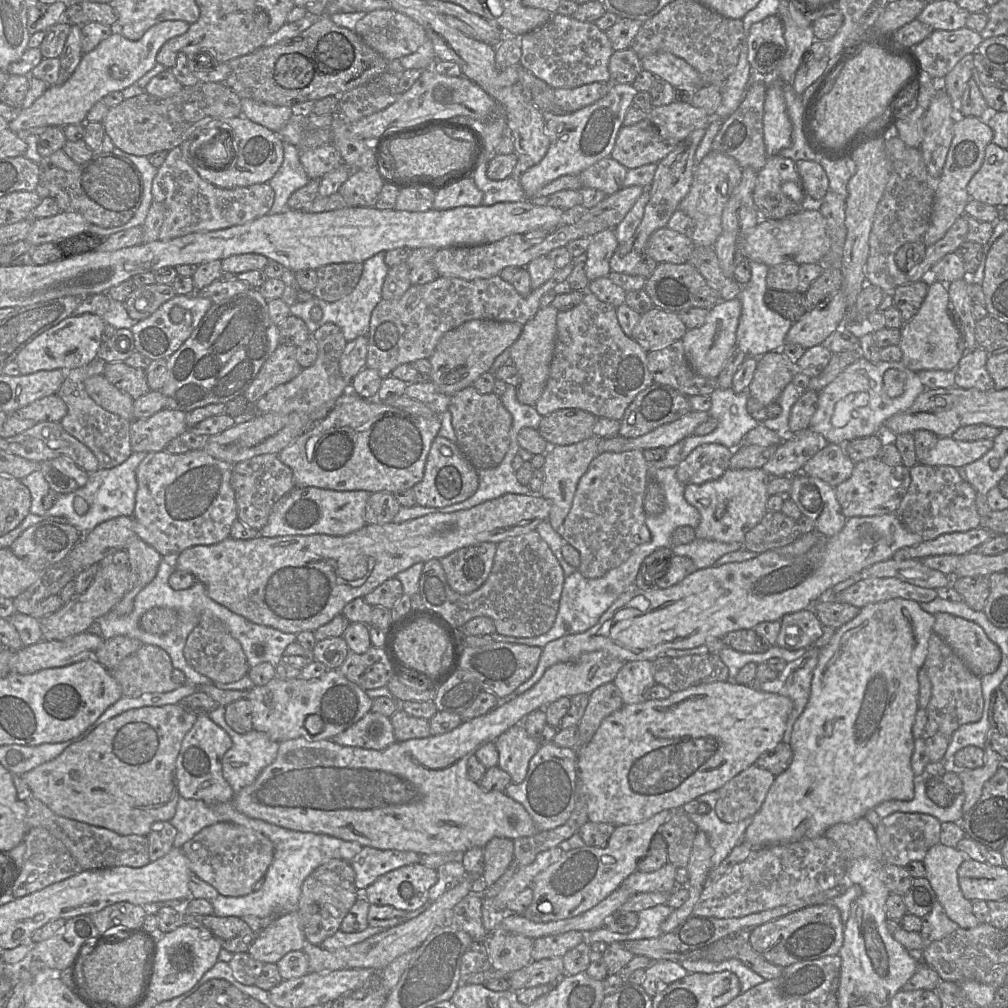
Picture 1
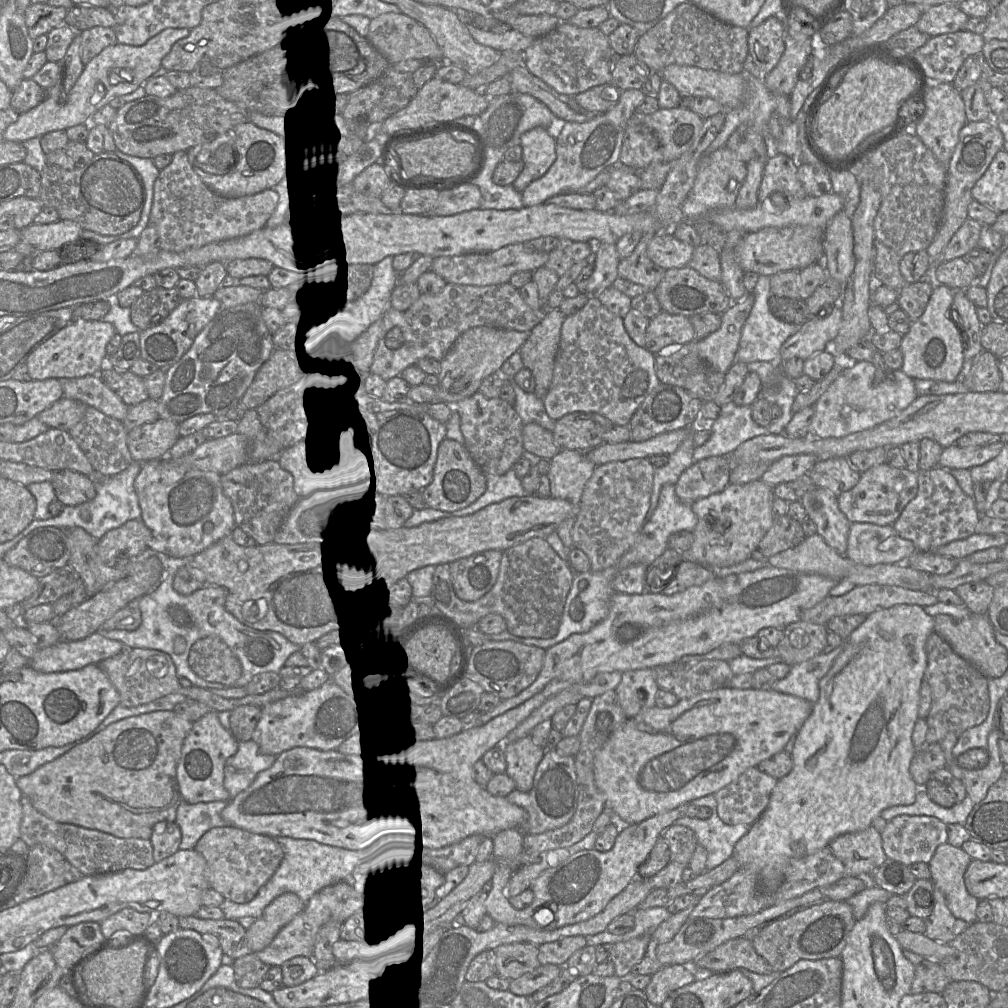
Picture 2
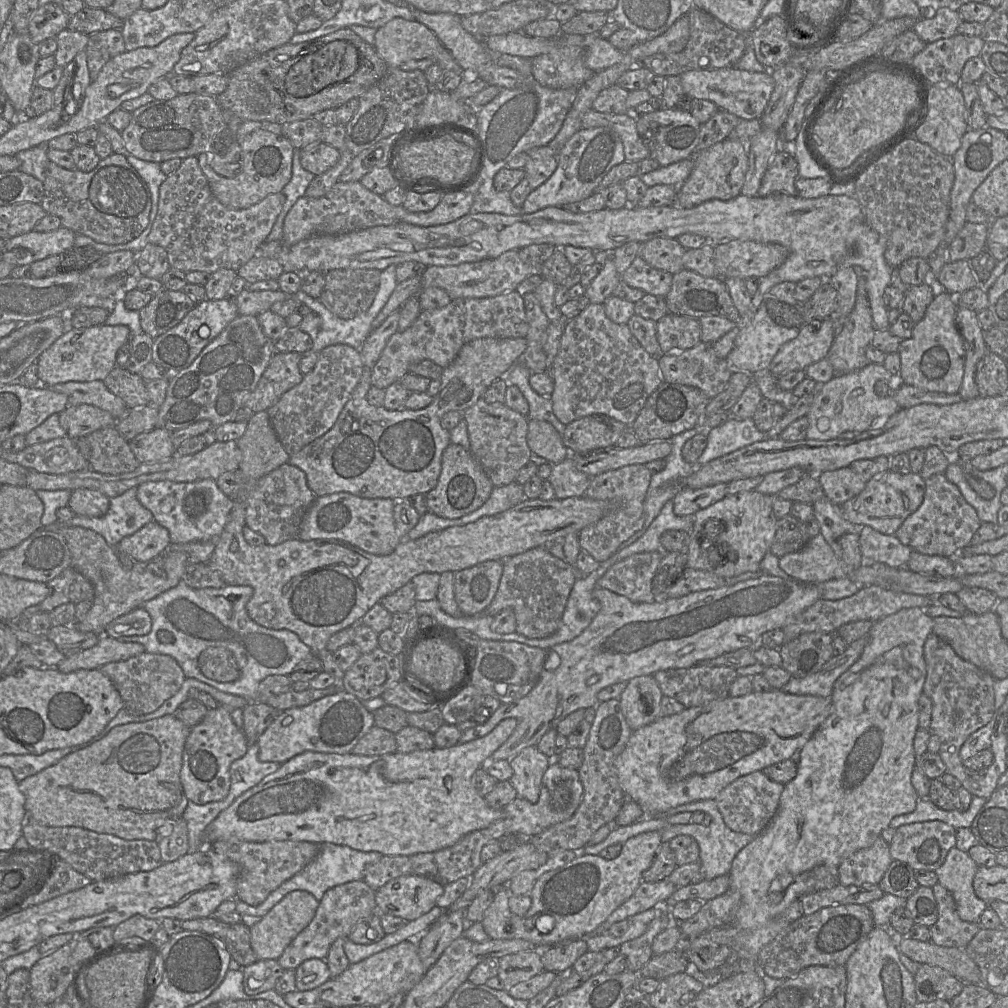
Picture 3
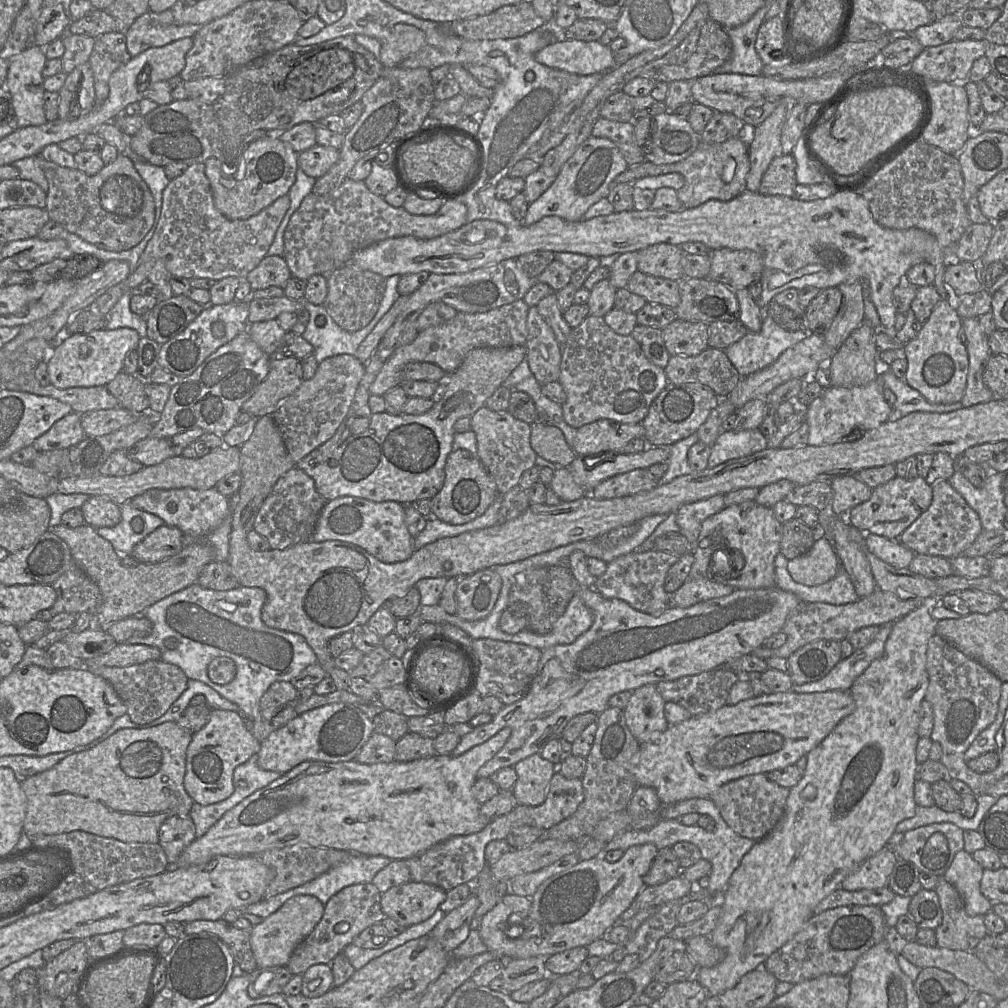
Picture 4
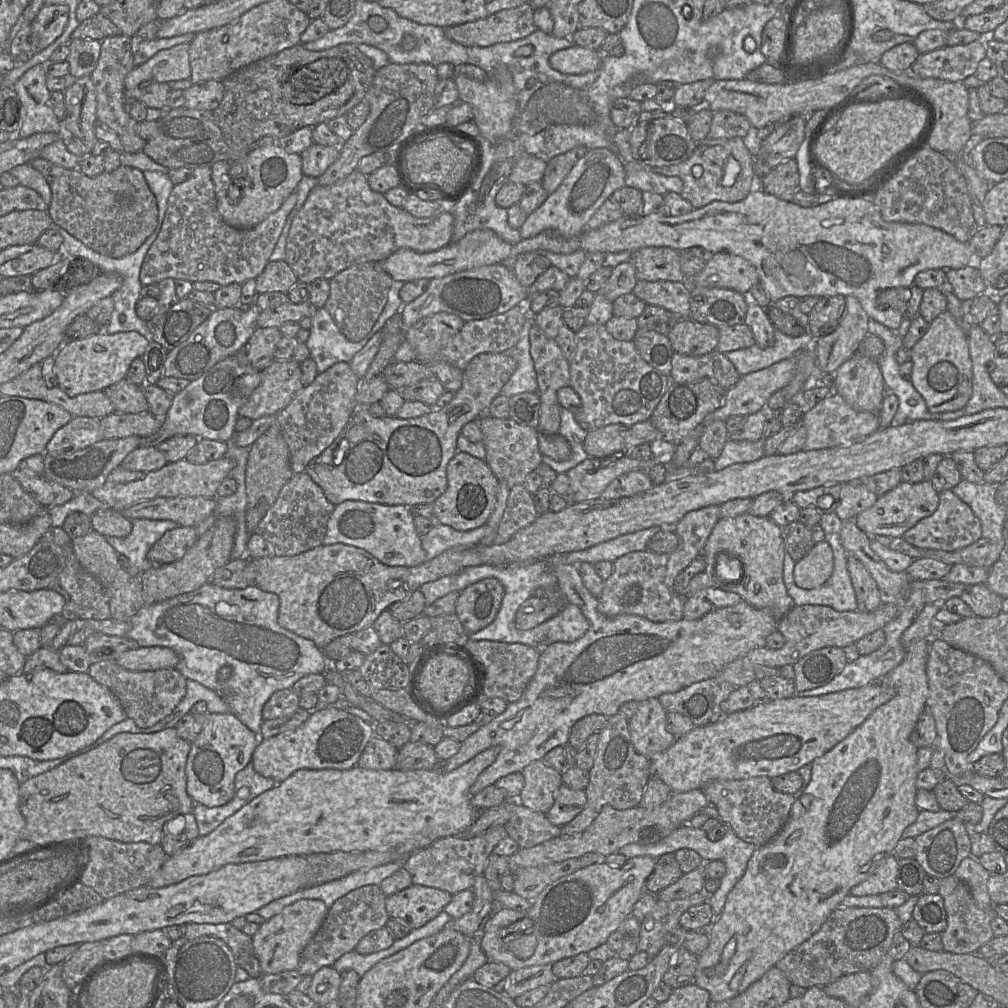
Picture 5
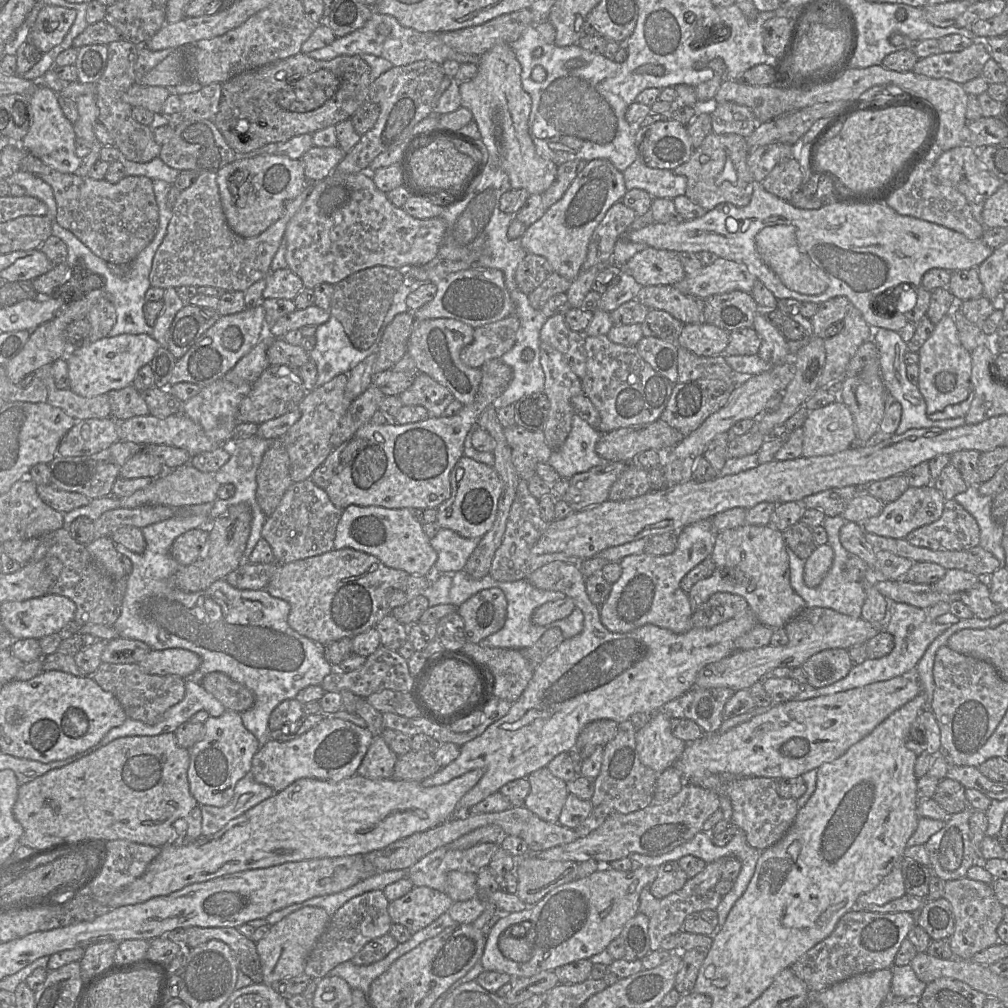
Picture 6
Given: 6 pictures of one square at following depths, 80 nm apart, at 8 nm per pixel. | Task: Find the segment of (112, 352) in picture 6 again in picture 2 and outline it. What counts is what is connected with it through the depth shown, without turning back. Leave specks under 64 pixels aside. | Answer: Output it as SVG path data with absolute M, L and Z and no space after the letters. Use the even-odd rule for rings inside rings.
M104 320L70 322L28 356L26 366L30 378L45 380L98 375L106 364L107 345L116 333L115 327Z

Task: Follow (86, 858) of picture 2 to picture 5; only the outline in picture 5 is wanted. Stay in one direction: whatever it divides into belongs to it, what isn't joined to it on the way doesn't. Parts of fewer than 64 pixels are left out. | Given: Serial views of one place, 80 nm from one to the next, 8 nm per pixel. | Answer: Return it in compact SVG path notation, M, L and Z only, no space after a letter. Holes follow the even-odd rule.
M98 836L82 838L82 841L88 845L89 859L81 882L93 888L103 899L147 885L168 858L160 844L119 842Z

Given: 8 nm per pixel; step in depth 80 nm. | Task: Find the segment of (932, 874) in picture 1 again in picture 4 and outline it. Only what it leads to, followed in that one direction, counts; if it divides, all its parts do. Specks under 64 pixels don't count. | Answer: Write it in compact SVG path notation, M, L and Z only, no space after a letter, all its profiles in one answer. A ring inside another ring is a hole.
M961 850L955 855L950 867L942 876L959 892L969 916L984 916L992 911L993 904L980 890L983 870L971 854Z

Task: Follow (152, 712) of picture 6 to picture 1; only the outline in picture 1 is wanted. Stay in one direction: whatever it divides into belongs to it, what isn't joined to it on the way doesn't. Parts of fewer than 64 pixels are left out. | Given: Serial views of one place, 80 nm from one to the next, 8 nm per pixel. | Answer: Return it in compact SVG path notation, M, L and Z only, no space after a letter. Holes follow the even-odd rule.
M143 645L135 653L124 658L111 672L122 689L122 695L137 698L146 693L166 693L179 688L182 684L172 680L174 667L169 654L154 645Z

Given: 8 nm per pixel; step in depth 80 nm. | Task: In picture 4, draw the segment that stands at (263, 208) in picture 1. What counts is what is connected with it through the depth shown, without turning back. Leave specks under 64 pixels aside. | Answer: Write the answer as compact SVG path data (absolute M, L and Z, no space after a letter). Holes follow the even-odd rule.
M204 164L188 166L182 175L170 180L164 189L157 227L140 257L137 268L125 280L109 288L88 310L108 316L125 292L137 291L138 286L148 280L148 273L158 259L164 261L166 269L172 276L188 280L209 278L218 281L226 277L246 278L267 256L289 205L290 199L288 195L284 195L248 219L228 219L213 204Z

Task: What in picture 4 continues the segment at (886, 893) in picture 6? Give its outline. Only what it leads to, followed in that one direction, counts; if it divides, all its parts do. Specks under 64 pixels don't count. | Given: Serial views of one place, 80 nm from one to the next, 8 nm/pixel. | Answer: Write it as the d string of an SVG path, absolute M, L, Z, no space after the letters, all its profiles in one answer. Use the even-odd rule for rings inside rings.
M886 846L849 874L841 887L847 891L886 887L896 861L896 854Z

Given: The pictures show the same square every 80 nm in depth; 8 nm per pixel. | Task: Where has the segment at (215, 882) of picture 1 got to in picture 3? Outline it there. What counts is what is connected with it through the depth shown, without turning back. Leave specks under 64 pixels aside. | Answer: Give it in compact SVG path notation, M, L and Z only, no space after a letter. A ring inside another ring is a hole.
M220 840L211 843L209 847L239 865L236 899L249 905L259 905L282 883L304 869L318 854L319 845L289 840L267 842Z

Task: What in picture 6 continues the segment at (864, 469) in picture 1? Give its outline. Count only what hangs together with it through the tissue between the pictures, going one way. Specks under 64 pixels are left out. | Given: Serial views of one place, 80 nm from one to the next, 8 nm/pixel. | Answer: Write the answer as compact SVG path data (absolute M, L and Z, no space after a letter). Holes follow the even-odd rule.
M933 486L911 487L895 501L884 504L882 512L861 524L863 530L878 536L905 539L912 531L937 521L944 509L944 497Z

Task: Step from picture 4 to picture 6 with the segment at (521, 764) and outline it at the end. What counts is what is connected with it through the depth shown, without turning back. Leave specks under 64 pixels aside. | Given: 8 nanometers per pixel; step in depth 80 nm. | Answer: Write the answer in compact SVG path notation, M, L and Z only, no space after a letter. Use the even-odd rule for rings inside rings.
M548 767L540 768L527 776L530 791L524 806L541 819L558 823L569 794L566 783L555 777Z

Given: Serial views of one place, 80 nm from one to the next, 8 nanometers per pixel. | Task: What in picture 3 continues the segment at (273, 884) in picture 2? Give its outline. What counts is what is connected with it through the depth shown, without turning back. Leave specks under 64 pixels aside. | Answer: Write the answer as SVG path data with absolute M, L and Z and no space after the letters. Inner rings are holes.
M321 843L316 857L299 873L286 880L277 889L271 892L261 904L249 905L239 900L236 901L235 911L239 914L263 917L288 893L295 890L305 890L320 901L325 892L330 888L351 881L363 880L367 866L378 862L382 856L383 854L379 852L365 852L352 849L345 845Z

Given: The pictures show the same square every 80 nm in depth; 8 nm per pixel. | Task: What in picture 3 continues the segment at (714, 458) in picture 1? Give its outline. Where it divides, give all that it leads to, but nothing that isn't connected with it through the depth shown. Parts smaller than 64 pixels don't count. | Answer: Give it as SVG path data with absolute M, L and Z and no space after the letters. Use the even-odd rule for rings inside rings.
M719 483L700 489L681 487L673 498L677 516L694 515L697 511L722 500L726 496L727 483Z

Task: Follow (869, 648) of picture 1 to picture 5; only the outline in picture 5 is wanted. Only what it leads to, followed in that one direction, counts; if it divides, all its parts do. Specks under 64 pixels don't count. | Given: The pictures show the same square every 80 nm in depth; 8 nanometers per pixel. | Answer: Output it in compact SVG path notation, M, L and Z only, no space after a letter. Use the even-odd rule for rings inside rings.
M941 604L924 605L911 626L904 631L901 642L905 651L905 657L903 661L886 674L881 681L895 689L895 696L878 707L860 726L835 745L831 750L812 761L810 764L812 773L811 780L806 787L804 787L801 794L796 797L788 821L771 841L756 848L747 863L744 875L729 892L722 913L718 918L716 917L711 926L705 930L709 936L709 946L699 956L694 983L698 987L709 992L711 1001L722 1002L741 994L752 983L759 980L769 969L774 967L777 961L783 958L788 952L802 944L817 932L831 912L834 911L841 901L850 894L851 889L867 879L887 856L894 854L894 848L897 842L902 838L904 829L914 823L917 819L919 809L915 804L915 797L917 792L916 779L918 776L918 769L916 766L918 748L911 742L910 735L917 724L919 716L926 705L929 696L926 672L927 658L931 638L938 638L938 627L941 627L935 625L935 615L940 609Z

